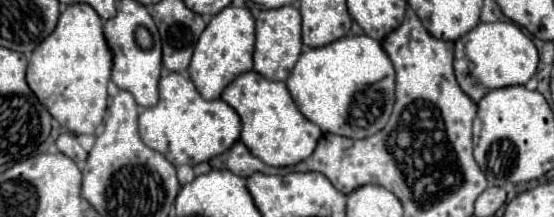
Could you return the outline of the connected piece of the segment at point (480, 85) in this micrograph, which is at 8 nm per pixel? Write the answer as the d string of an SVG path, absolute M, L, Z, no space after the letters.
M496 21L493 23L478 23L470 33L456 41L454 55L454 71L456 81L462 91L480 101L486 93L500 87L510 85L526 85L538 67L538 49L530 37L522 33L516 23Z

